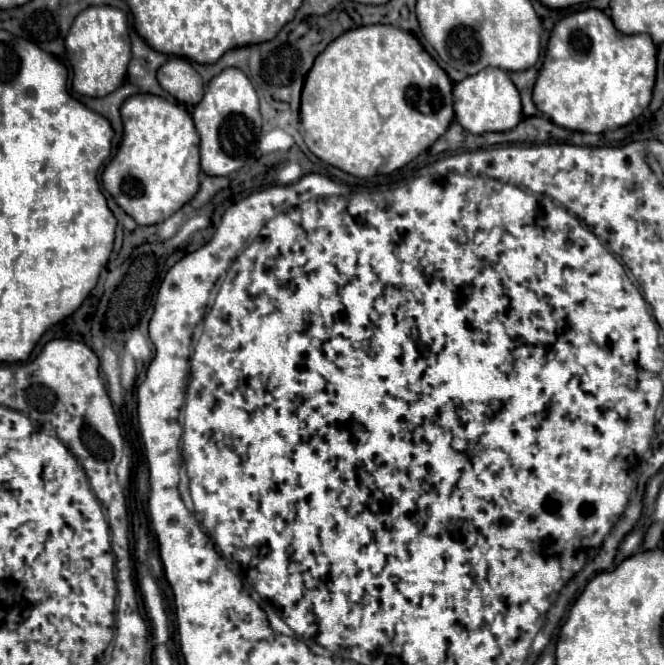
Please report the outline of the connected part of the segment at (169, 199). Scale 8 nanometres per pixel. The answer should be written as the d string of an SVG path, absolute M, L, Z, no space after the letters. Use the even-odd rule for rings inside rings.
M132 95L120 107L124 139L102 173L104 189L138 225L156 225L188 203L200 187L198 133L190 113L158 95Z

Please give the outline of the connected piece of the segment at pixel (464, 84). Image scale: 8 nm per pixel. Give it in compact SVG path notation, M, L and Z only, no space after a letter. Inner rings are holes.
M488 67L476 75L466 77L454 85L454 113L458 123L470 133L488 133L488 131L510 131L522 119L522 103L516 85L506 71Z

